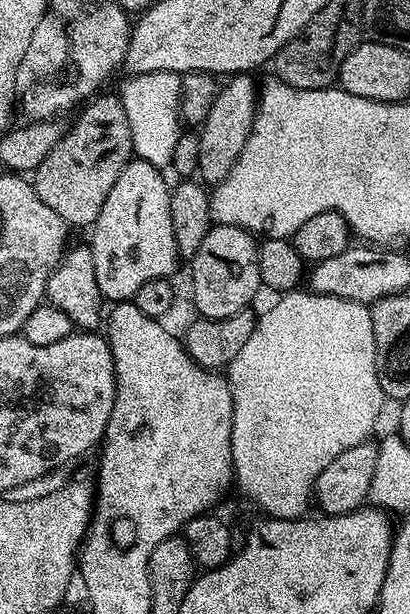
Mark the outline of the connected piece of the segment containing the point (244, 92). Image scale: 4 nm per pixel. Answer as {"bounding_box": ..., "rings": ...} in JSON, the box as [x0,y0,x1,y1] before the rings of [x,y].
{"bounding_box":[197,73,259,184],"rings":[[[249,73],[235,74],[225,79],[219,89],[216,100],[212,104],[212,112],[208,112],[208,120],[200,127],[200,156],[197,177],[206,184],[222,182],[228,172],[240,160],[240,152],[244,152],[244,144],[248,144],[248,136],[254,127],[254,113],[258,110],[259,87]]]}

